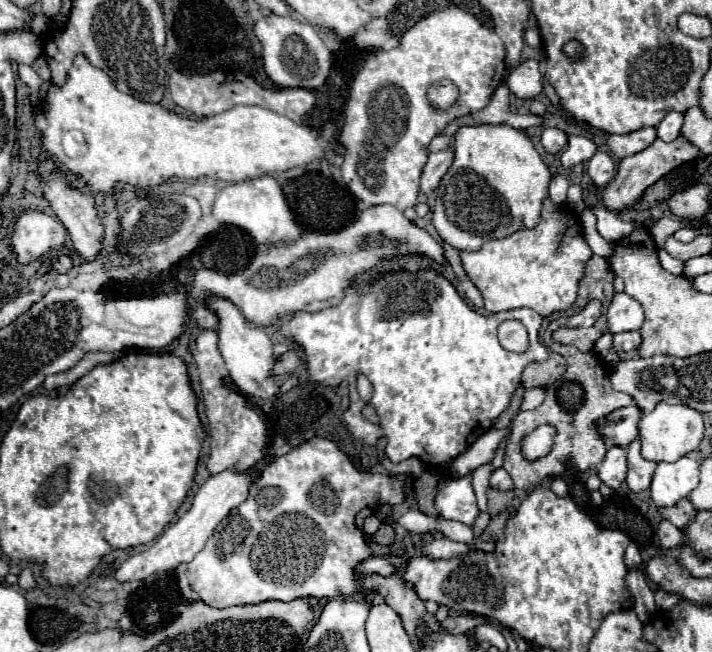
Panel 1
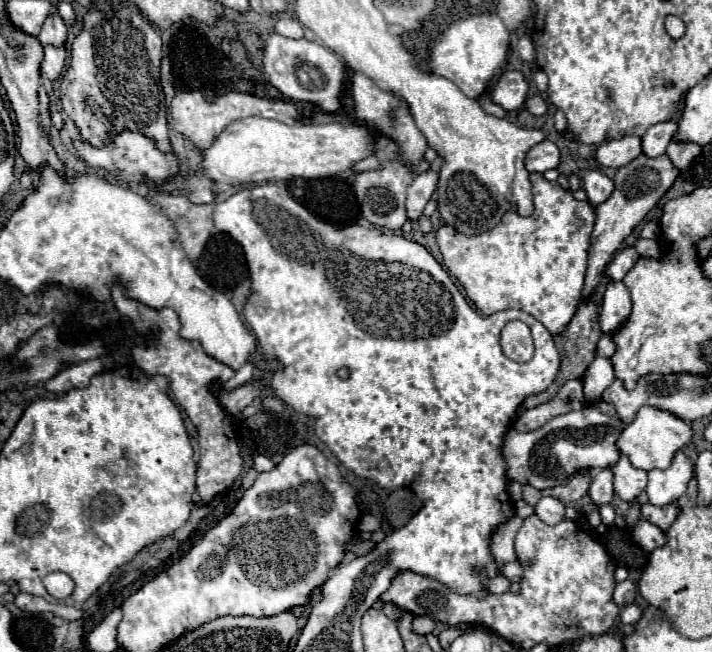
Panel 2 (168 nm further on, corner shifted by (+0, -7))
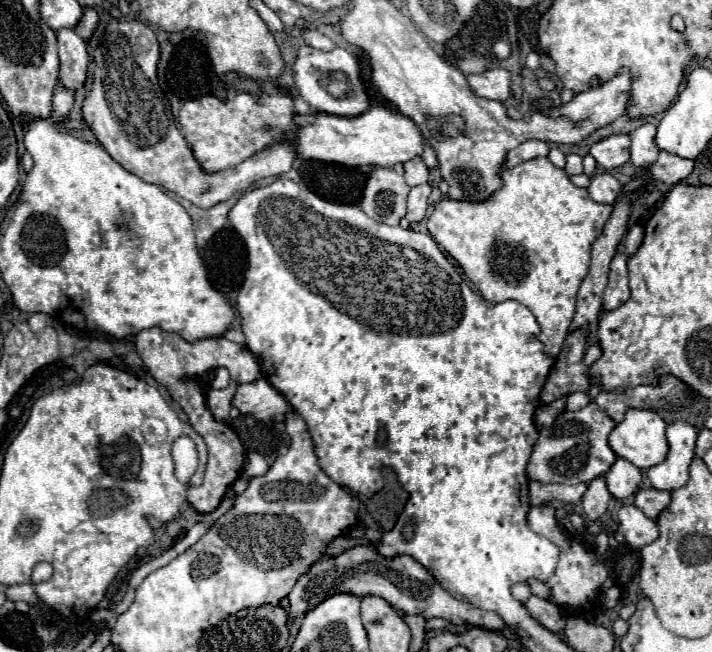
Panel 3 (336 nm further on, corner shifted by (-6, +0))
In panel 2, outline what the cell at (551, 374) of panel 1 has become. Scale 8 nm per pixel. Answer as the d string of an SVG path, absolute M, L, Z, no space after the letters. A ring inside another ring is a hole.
M586 298L586 300L580 302L574 318L570 320L570 324L568 324L568 328L566 328L566 334L562 334L562 342L558 344L558 350L560 350L560 370L558 370L554 382L552 382L544 392L528 396L528 398L524 400L524 406L526 406L526 408L536 408L536 406L548 402L548 400L558 392L558 388L560 388L564 382L568 382L568 380L572 380L572 378L582 378L582 376L584 376L586 368L588 368L590 362L596 358L596 344L598 344L598 340L600 340L600 336L602 336L602 330L600 330L600 324L598 324L598 312L600 312L600 308L596 306L596 302L594 302L592 298Z

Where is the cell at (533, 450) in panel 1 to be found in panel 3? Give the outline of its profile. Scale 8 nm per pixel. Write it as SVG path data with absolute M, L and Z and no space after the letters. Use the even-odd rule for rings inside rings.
M594 401L580 411L560 413L552 427L540 429L538 443L534 445L528 463L528 477L540 483L578 485L590 483L592 479L604 475L616 461L614 451L608 447L608 435L612 427L616 427L616 423L608 419L608 415L604 415L604 411L600 411Z

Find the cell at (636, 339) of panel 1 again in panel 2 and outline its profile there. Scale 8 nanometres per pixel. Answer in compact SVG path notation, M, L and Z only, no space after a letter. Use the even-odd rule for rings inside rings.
M602 336L600 340L598 340L598 356L606 356L606 358L612 358L614 356L614 352L616 352L616 344L614 344L614 340L610 338L610 336Z

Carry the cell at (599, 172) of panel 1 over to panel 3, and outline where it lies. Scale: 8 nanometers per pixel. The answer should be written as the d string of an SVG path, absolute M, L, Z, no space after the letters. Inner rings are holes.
M598 173L598 175L594 175L590 185L588 185L590 197L596 203L606 203L606 205L614 205L614 201L620 195L620 189L622 189L622 185L610 173Z

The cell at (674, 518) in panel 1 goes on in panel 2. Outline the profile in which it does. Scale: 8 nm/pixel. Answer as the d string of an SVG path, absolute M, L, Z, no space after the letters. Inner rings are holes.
M644 504L642 506L642 516L644 520L656 524L662 530L668 530L672 526L672 522L678 518L678 504L670 504L670 506L652 506L652 504Z

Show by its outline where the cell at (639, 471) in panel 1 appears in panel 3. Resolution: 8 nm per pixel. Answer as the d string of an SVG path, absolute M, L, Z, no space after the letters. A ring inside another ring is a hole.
M616 459L614 465L604 475L606 487L616 499L626 499L640 489L640 469L626 459Z

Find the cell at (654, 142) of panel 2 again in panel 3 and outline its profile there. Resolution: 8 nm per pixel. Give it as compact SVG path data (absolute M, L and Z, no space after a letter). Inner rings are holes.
M642 125L636 131L630 133L630 163L634 167L648 167L650 163L656 161L656 155L660 153L658 147L654 145L654 133L656 125Z

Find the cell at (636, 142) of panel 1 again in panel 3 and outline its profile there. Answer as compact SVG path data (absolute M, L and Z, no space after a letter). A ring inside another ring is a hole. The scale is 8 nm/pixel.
M610 135L592 145L590 155L604 169L620 167L628 161L628 135Z

